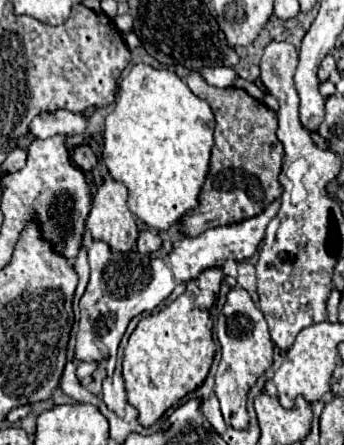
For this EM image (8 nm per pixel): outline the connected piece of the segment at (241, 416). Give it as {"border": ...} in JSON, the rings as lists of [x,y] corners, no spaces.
{"border":[[[235,287],[229,291],[227,303],[217,319],[217,339],[221,343],[221,363],[215,375],[215,395],[221,403],[225,423],[235,429],[245,429],[249,425],[245,409],[247,393],[257,377],[273,363],[273,343],[267,331],[267,321],[245,289]]]}

